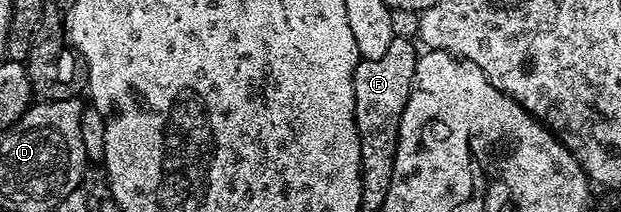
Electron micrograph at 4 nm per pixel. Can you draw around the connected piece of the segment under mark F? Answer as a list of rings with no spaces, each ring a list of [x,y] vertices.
[[[394,39],[392,45],[388,45],[388,50],[384,57],[375,59],[359,58],[354,76],[352,77],[352,89],[354,90],[354,120],[358,126],[358,140],[362,151],[382,151],[378,155],[368,155],[362,153],[362,159],[378,159],[378,161],[362,161],[362,186],[378,187],[385,189],[392,181],[392,169],[394,168],[394,154],[398,144],[398,126],[402,120],[402,110],[404,105],[408,105],[408,97],[412,89],[412,81],[416,73],[416,65],[420,54],[419,48],[414,48],[415,44],[408,39]]]

